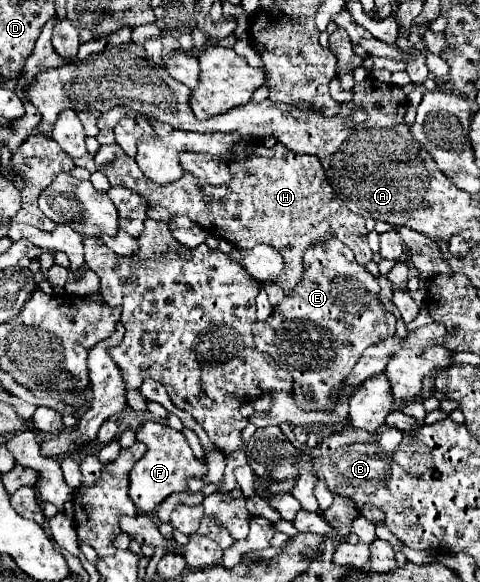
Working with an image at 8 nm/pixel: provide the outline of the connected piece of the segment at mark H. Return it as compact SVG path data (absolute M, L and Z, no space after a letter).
M115 143L107 147L103 145L95 155L95 163L97 169L107 175L111 185L127 187L145 197L149 203L147 217L151 219L167 223L173 215L187 215L209 235L221 237L237 249L249 249L257 243L265 243L281 251L285 269L273 283L285 291L293 290L301 281L303 251L317 241L343 241L359 257L359 265L367 265L373 259L373 251L367 243L365 219L355 215L345 201L335 197L335 191L315 155L293 153L279 143L273 147L247 145L245 155L255 157L237 161L231 151L231 179L217 187L197 181L191 173L183 173L183 177L171 185L155 185L155 181L143 177L137 163Z

